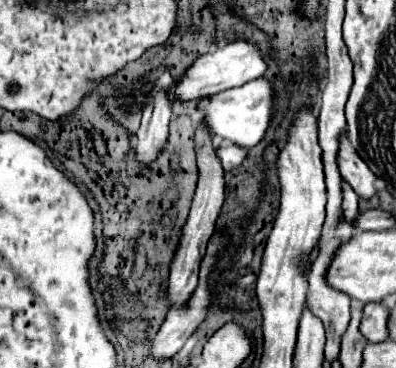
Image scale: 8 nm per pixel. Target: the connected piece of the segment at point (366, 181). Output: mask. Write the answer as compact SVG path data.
M341 138L341 150L337 156L339 162L339 172L343 180L355 190L359 198L373 198L375 190L375 174L367 168L367 164L359 158L359 154L349 146L347 138Z

